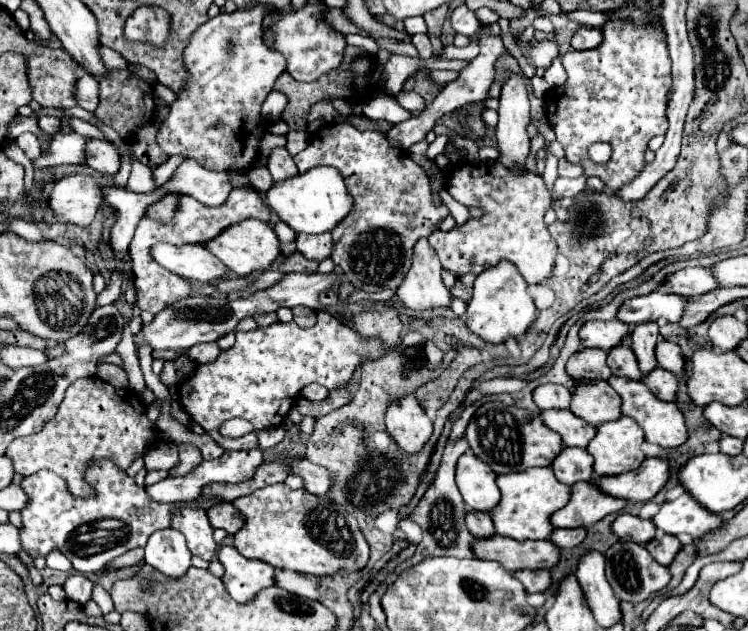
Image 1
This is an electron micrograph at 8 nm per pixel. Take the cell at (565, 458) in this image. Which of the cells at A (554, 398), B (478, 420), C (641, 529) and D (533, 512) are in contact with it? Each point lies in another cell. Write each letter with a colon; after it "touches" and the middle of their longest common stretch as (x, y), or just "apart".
A: apart
B: touches (555, 456)
C: apart
D: touches (557, 478)

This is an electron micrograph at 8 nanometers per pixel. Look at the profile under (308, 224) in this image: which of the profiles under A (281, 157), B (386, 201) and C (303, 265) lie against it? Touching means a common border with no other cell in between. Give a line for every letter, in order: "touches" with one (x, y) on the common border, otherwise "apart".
A: touches (287, 178)
B: touches (344, 184)
C: apart

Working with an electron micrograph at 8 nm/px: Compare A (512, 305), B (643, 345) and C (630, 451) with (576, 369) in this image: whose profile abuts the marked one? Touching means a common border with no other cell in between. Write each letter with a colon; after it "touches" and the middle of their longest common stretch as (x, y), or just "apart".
A: apart
B: apart
C: apart

